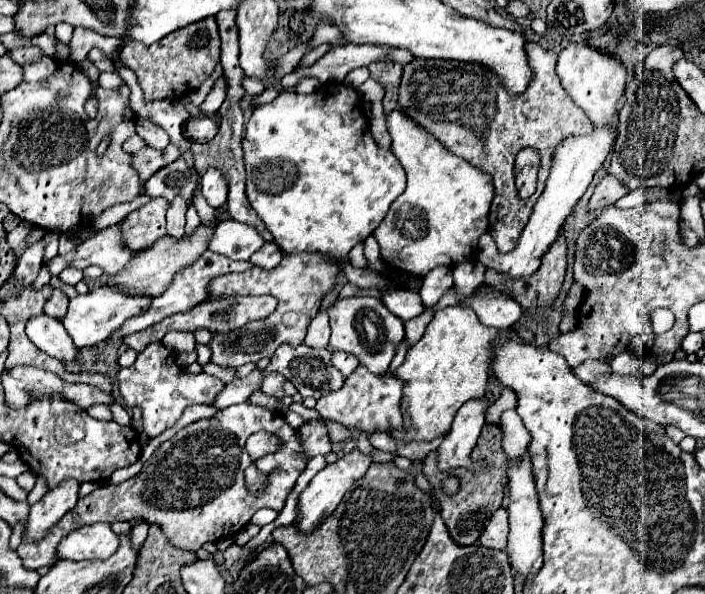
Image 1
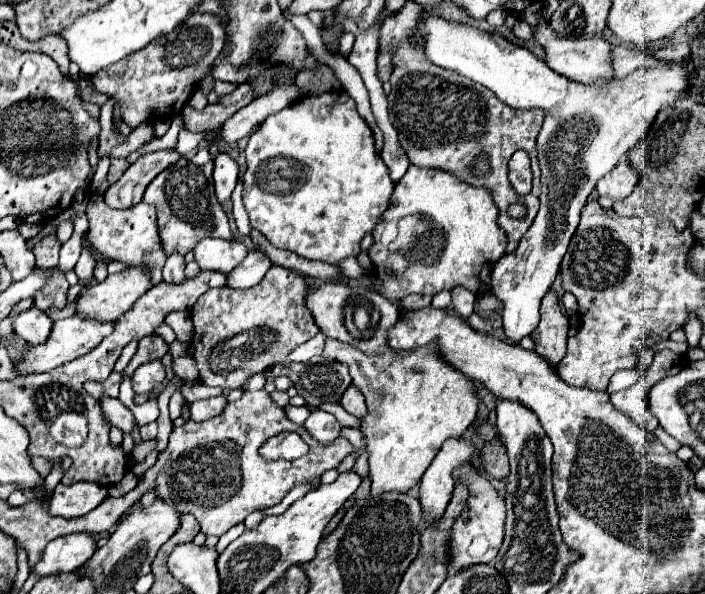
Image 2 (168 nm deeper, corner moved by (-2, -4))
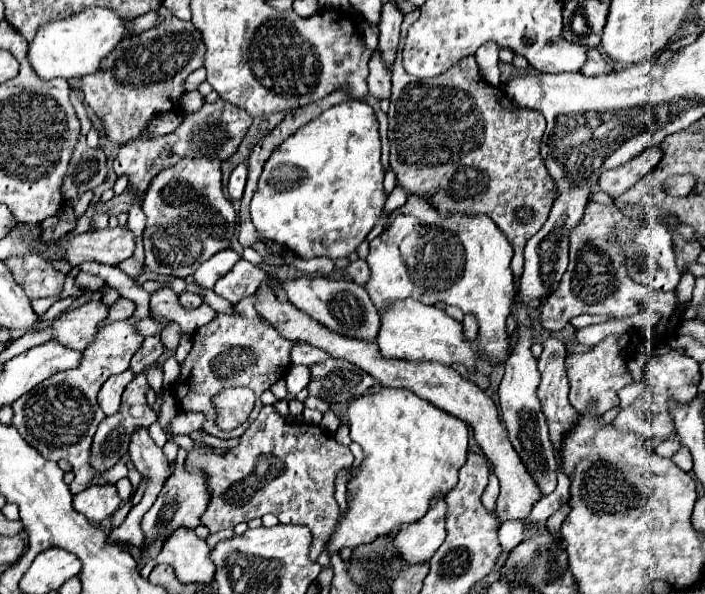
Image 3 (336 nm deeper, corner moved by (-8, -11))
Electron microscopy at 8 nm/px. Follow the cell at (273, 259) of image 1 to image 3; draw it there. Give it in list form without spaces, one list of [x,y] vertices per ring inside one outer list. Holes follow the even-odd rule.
[[[241,259],[235,263],[235,267],[229,271],[229,275],[223,275],[215,283],[213,291],[219,297],[229,299],[231,303],[239,303],[241,299],[253,295],[265,277],[267,277],[267,273],[261,267],[255,267],[249,261]]]

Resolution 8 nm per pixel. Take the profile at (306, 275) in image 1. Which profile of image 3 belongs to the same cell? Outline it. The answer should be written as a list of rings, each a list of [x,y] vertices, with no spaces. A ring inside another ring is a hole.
[[[253,295],[239,301],[235,307],[239,311],[239,315],[223,315],[219,313],[217,319],[213,319],[209,325],[199,327],[193,335],[193,347],[189,351],[189,355],[185,357],[185,361],[181,363],[181,371],[179,377],[173,383],[173,397],[177,401],[177,405],[183,411],[195,411],[195,413],[203,413],[205,415],[205,423],[203,423],[203,431],[209,435],[215,435],[219,439],[233,439],[233,437],[241,437],[247,431],[247,425],[259,415],[259,409],[263,407],[263,403],[259,401],[261,393],[265,389],[269,389],[277,379],[281,379],[287,371],[289,363],[289,351],[293,347],[293,343],[289,343],[285,337],[277,335],[277,331],[273,331],[273,327],[269,327],[269,323],[265,323],[253,307]],[[223,387],[249,387],[255,397],[255,409],[251,411],[251,417],[247,419],[245,425],[223,433],[221,429],[217,429],[217,425],[213,425],[213,405],[211,399],[213,395],[217,395],[217,391],[221,391]]]

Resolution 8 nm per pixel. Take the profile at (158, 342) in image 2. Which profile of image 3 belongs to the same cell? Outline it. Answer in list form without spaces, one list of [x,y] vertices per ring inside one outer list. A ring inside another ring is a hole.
[[[147,369],[137,375],[129,387],[123,391],[123,399],[121,399],[121,407],[119,407],[119,413],[111,415],[111,417],[105,417],[101,421],[101,425],[97,427],[97,433],[93,437],[93,447],[91,447],[91,457],[89,457],[89,465],[97,471],[97,473],[105,473],[109,471],[129,449],[129,441],[131,441],[131,435],[135,433],[135,429],[143,427],[143,429],[149,429],[155,421],[157,421],[157,415],[155,411],[147,405],[147,399],[145,399],[145,393],[149,389],[147,385],[147,379],[145,379],[145,373]]]

